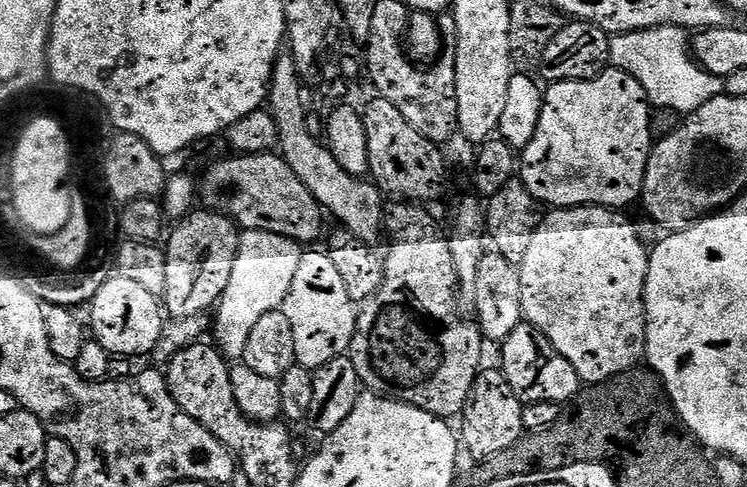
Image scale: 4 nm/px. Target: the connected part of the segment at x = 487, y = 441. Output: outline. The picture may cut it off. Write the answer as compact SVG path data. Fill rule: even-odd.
M487 368L477 373L462 416L466 434L464 440L469 454L477 456L476 458L498 454L498 450L506 450L506 446L514 446L514 442L518 442L526 432L522 422L525 405L516 395L515 390L509 386L503 371Z

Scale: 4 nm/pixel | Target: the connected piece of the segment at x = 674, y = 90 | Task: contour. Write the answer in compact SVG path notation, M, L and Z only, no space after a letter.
M675 24L613 35L610 64L613 69L627 73L639 85L653 109L691 114L725 91L725 81L721 77L710 74L696 63L690 51L689 33Z

